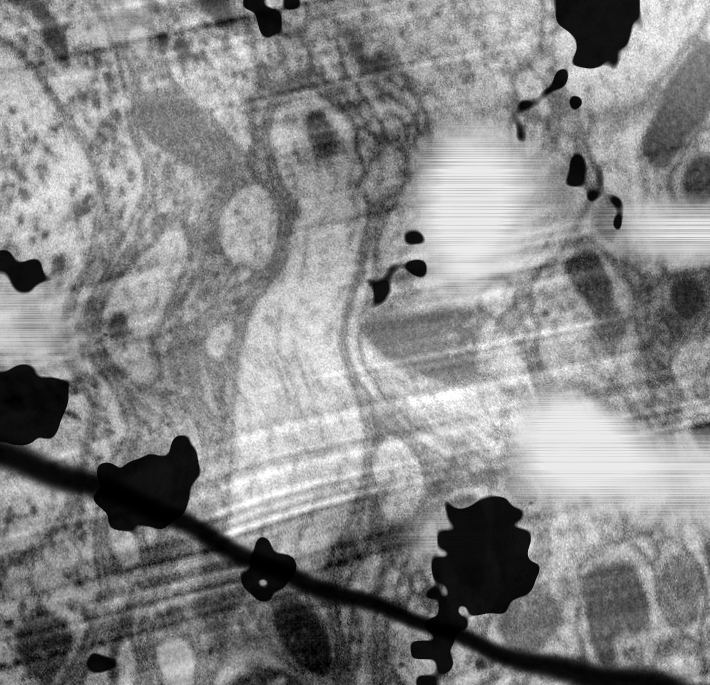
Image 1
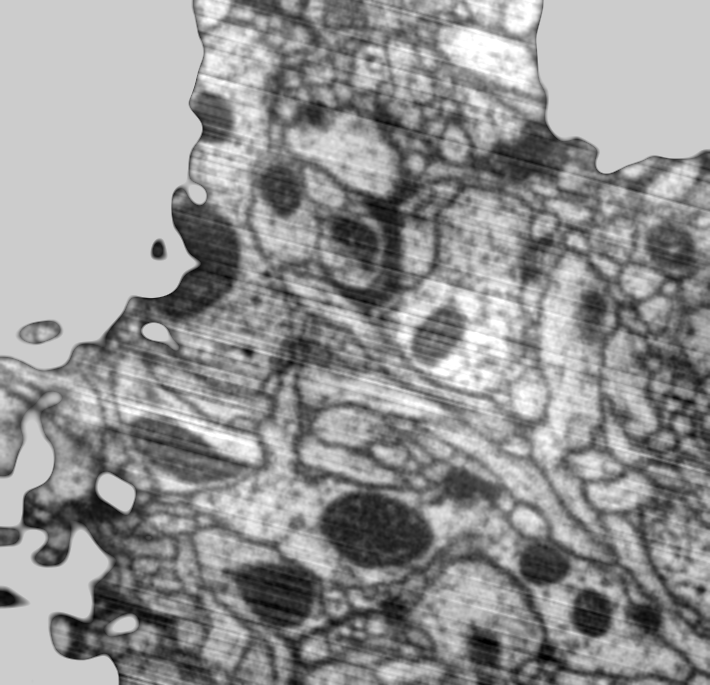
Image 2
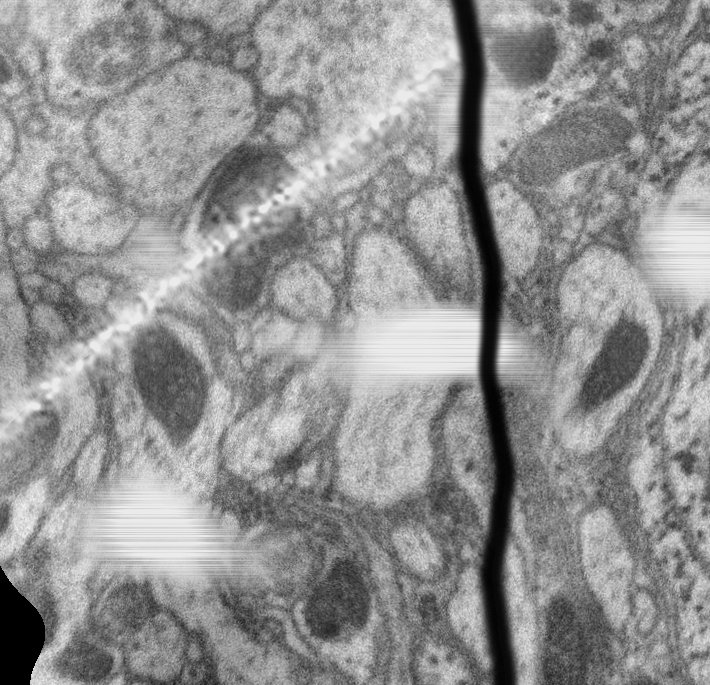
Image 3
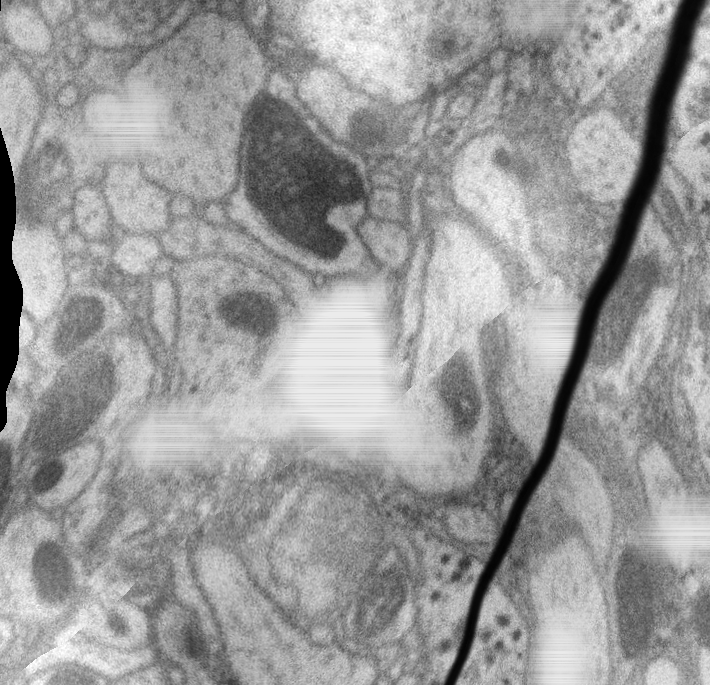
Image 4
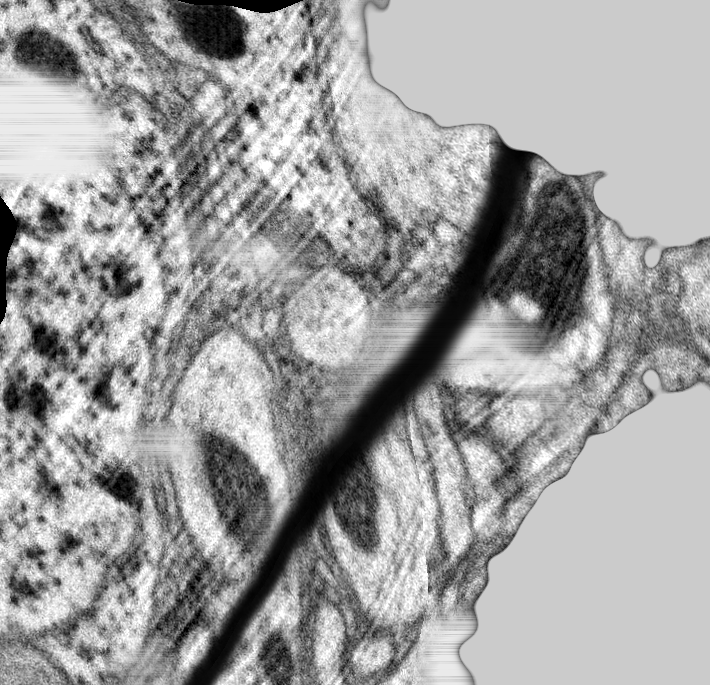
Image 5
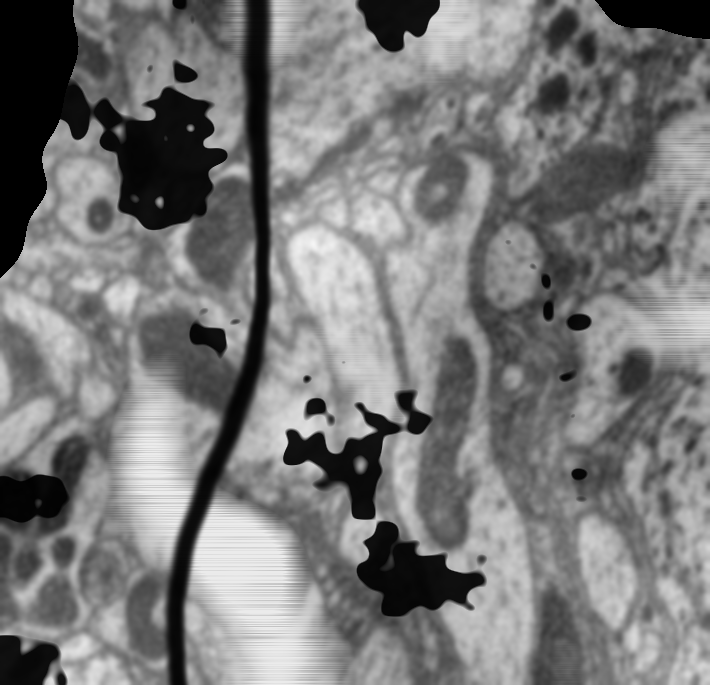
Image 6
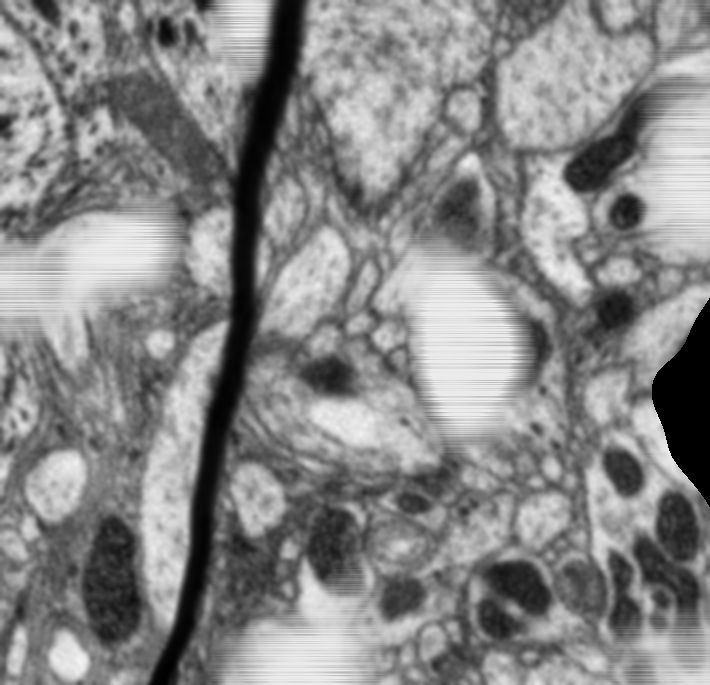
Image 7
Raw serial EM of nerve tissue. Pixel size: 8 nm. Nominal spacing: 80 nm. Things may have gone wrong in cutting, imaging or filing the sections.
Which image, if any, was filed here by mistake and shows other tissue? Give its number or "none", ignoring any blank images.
2

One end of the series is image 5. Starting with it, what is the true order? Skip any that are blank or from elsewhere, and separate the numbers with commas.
5, 4, 3, 6, 7, 1

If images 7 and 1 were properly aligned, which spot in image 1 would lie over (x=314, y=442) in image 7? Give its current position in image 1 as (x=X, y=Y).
(x=443, y=426)

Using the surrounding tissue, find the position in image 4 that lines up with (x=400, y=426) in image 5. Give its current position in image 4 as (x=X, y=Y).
(x=430, y=303)

